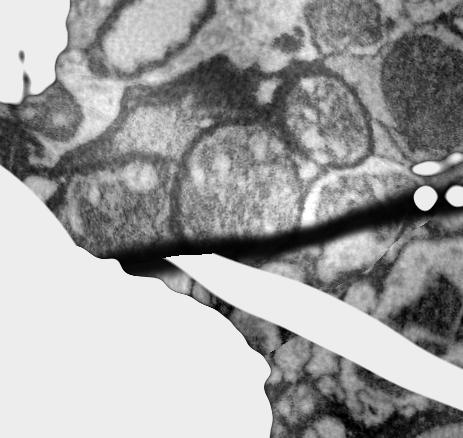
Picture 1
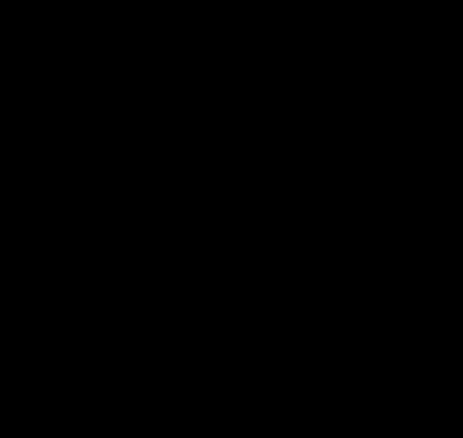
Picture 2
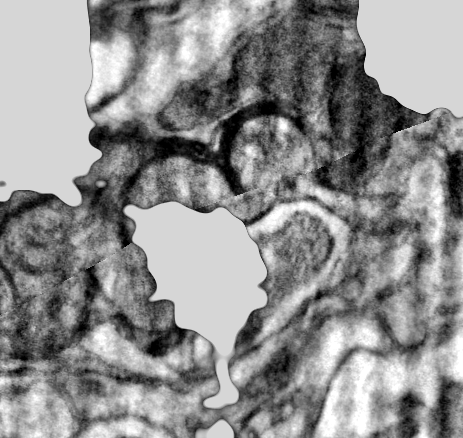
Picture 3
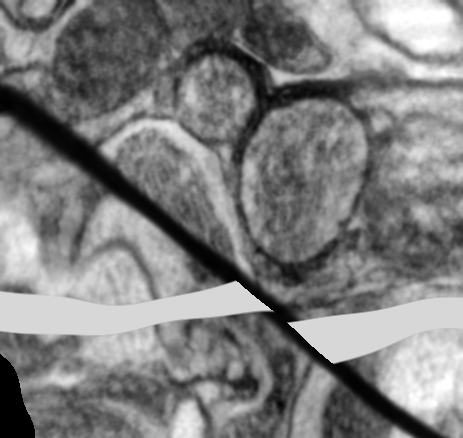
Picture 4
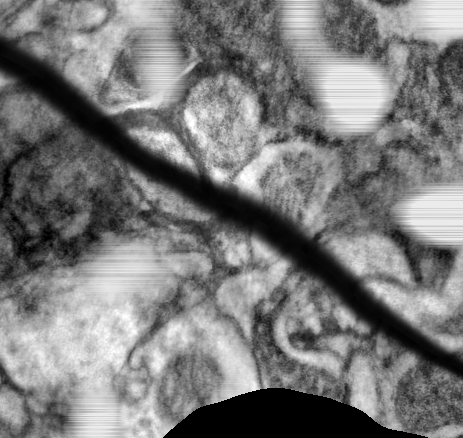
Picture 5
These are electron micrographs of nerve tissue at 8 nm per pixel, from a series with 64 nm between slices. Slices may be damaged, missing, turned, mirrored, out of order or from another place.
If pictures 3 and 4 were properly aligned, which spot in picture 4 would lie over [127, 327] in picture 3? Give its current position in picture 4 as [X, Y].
[323, 256]

